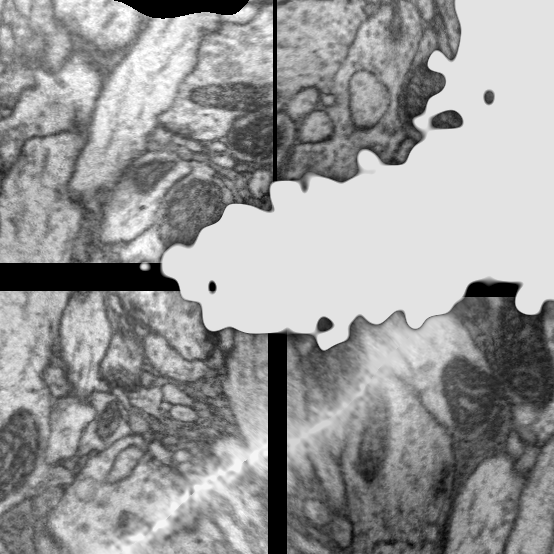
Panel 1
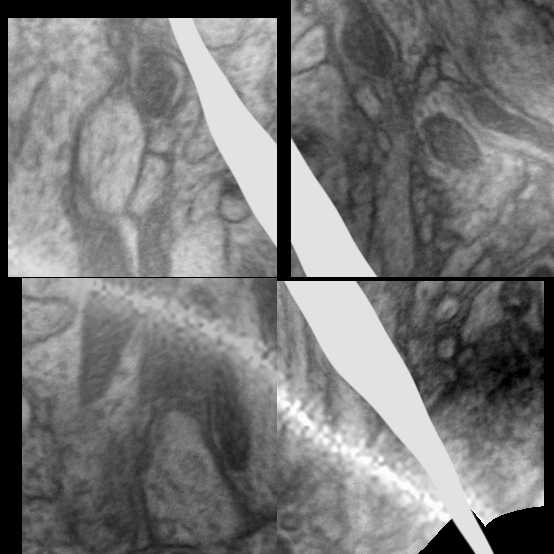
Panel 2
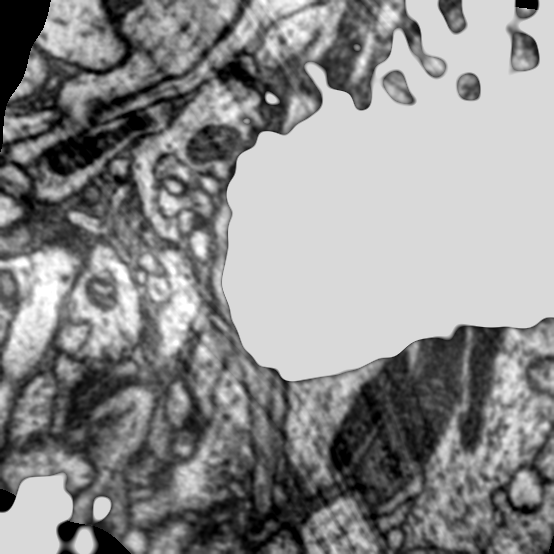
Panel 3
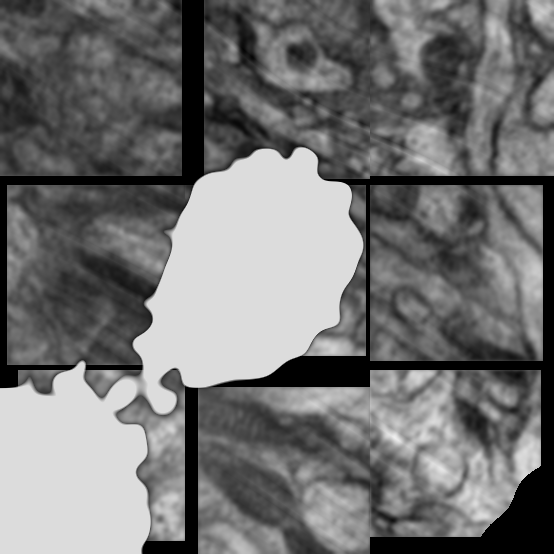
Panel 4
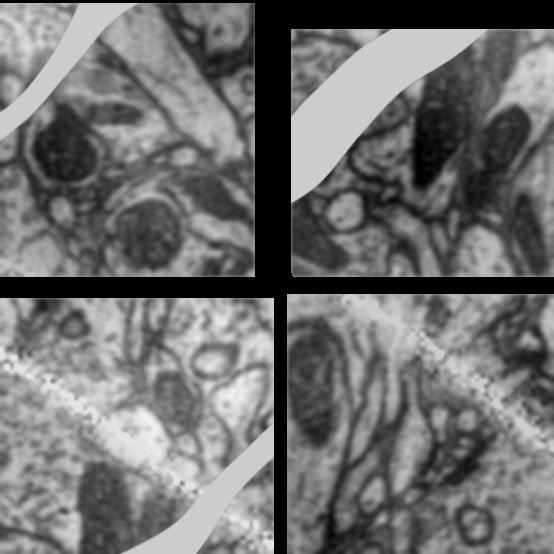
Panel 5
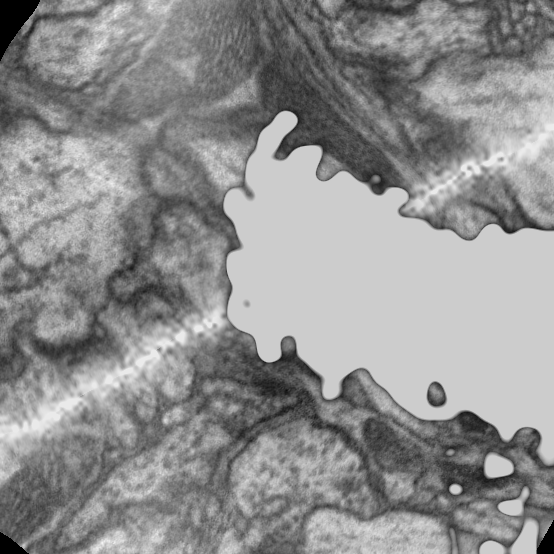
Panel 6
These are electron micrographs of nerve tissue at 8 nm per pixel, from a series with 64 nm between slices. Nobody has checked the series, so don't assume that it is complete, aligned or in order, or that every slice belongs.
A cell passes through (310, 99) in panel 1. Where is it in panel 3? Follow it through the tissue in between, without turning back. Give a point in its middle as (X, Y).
(394, 5)

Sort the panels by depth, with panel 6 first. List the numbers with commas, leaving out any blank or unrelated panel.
6, 4, 3, 2, 5, 1

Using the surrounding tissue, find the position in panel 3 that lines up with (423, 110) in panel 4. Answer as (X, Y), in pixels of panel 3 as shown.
(122, 154)

